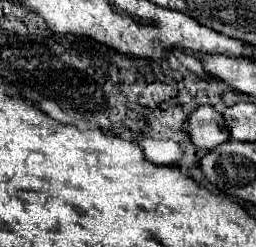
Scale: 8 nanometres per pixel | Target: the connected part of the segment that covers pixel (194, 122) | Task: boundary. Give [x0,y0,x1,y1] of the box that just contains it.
[187,105,229,149]

